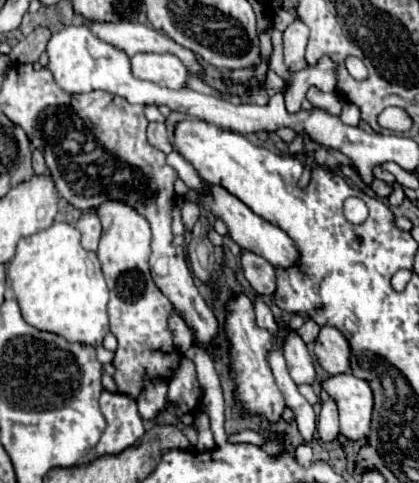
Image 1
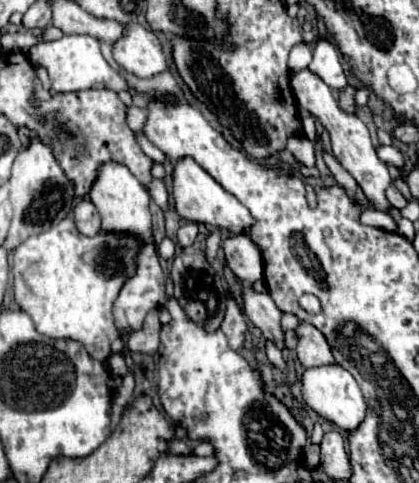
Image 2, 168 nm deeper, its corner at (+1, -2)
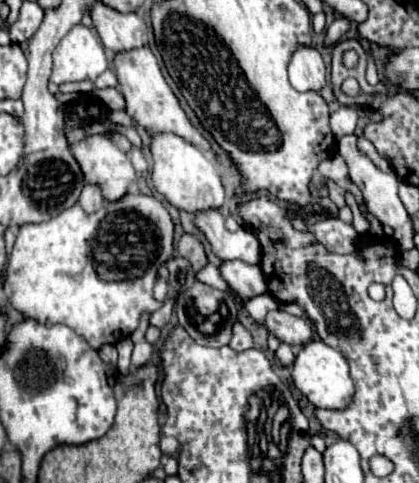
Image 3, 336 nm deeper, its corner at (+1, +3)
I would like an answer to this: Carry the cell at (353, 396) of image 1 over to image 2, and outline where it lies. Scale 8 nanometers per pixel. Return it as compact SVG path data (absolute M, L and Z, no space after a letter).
M339 364L307 368L301 376L301 392L309 408L313 408L321 418L335 422L341 430L355 430L355 426L359 426L365 418L367 404L363 400L361 388L357 380Z

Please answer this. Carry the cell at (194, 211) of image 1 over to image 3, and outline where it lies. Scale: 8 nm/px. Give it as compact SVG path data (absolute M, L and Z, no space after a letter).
M183 233L183 237L179 239L179 245L177 245L177 253L185 259L189 259L189 263L193 265L195 271L199 271L201 267L207 265L207 257L205 257L205 249L199 241L197 235L193 233Z

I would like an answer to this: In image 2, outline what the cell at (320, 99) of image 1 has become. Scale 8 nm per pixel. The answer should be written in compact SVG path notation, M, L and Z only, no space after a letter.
M309 68L299 70L299 72L293 74L293 78L291 78L291 90L293 90L293 96L295 96L297 104L299 104L299 108L309 110L329 130L331 148L333 148L335 158L357 180L359 188L363 190L363 194L371 202L371 206L375 210L379 210L379 212L391 212L393 206L391 206L391 202L385 196L385 190L391 186L391 174L389 174L389 168L377 158L367 126L357 116L345 114L337 106L331 88L317 74L313 74Z

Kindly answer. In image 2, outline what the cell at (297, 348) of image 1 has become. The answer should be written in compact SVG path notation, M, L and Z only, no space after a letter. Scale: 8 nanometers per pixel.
M243 286L243 312L263 332L265 338L273 340L277 348L283 348L283 330L279 326L281 310L275 306L267 292L257 292L253 286Z

